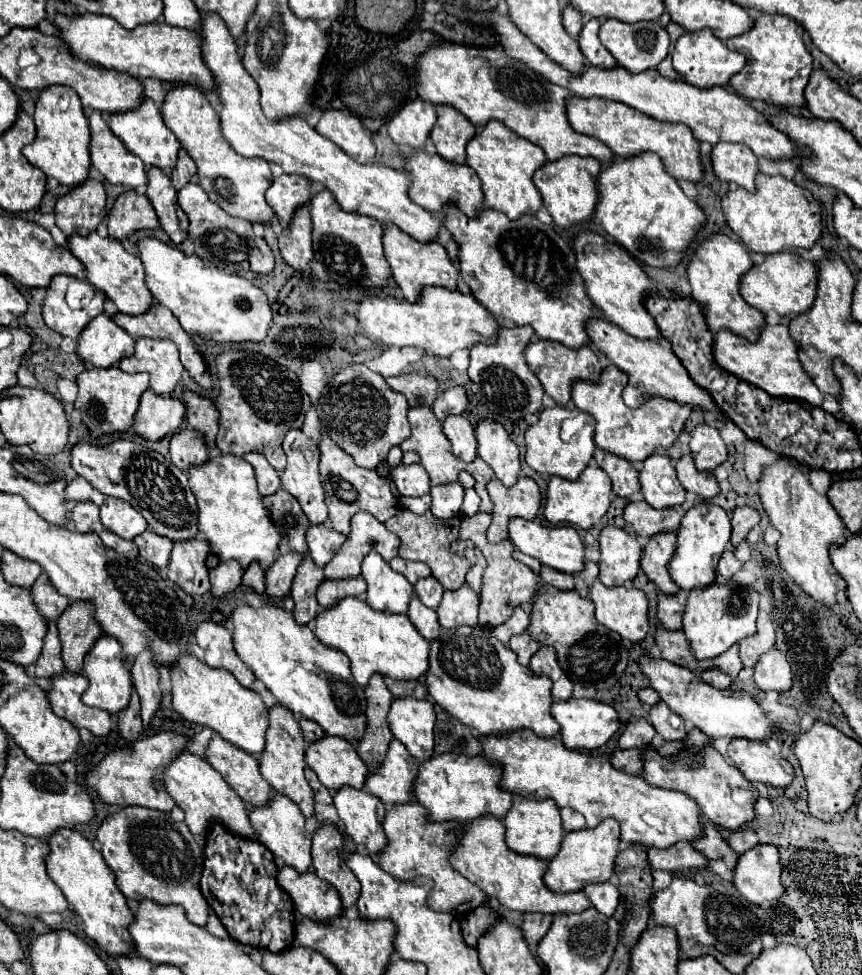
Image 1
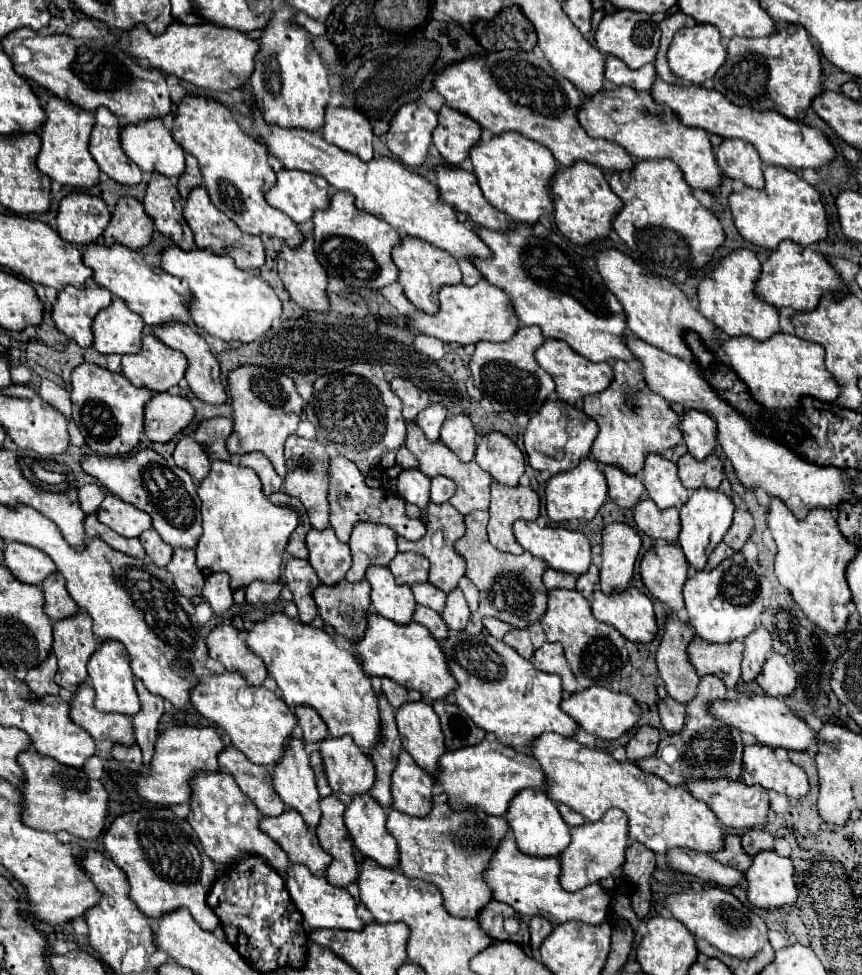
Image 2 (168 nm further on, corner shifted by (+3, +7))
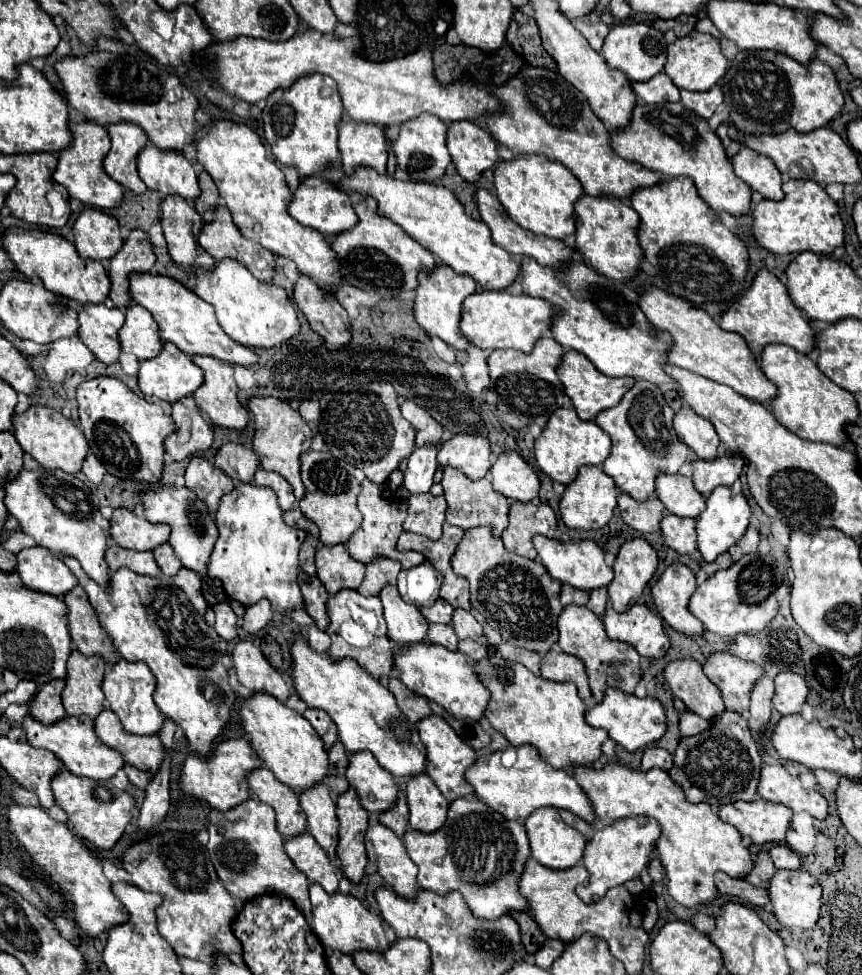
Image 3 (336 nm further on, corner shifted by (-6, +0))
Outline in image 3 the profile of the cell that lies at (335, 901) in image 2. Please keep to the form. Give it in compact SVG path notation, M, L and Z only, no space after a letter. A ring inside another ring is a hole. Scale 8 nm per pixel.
M312 883L310 885L310 901L312 901L310 925L324 947L330 947L330 949L336 949L342 953L354 953L360 949L384 951L390 947L390 943L384 935L384 925L382 925L380 917L372 915L356 897L342 895L342 893L330 895L320 885Z

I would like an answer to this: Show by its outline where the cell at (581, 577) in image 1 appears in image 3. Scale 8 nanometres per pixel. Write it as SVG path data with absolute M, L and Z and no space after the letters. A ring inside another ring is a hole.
M600 587L600 589L590 591L588 609L590 609L590 611L594 611L598 617L602 617L602 615L604 615L604 611L606 611L606 607L608 607L608 593L606 593L606 589L604 589L604 587Z

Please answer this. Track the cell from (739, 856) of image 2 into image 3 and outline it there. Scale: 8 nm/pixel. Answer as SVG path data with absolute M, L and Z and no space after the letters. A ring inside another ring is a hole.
M760 849L758 855L756 855L756 859L754 859L754 867L744 877L744 881L748 881L750 885L756 885L756 887L764 887L766 889L766 885L768 885L770 877L774 875L774 871L776 871L776 867L774 867L774 863L770 863L768 851Z

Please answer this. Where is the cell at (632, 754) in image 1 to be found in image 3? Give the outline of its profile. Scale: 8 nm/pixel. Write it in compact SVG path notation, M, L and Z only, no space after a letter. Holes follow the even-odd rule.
M726 709L712 721L708 731L680 739L674 753L674 767L668 773L682 787L686 799L690 799L692 803L704 801L720 807L738 799L756 799L760 767L760 751L748 729L748 721L742 715Z

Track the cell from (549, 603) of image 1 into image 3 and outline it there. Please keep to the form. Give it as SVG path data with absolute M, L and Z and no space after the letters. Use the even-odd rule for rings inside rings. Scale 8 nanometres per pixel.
M566 605L564 611L558 617L558 631L560 631L558 647L564 653L576 655L586 665L590 691L592 691L596 701L602 701L604 691L610 689L610 687L612 689L622 689L626 693L634 691L634 687L640 681L640 665L638 665L640 655L638 655L638 651L634 651L632 645L628 645L628 643L610 639L604 631L602 619L598 615L594 615L588 607Z

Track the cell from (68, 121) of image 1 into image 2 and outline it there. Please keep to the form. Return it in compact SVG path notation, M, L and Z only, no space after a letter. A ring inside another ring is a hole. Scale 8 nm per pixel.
M53 96L47 106L47 122L41 126L41 152L37 158L37 168L61 186L71 188L91 188L101 182L101 170L89 154L89 134L95 124L95 116L85 112L67 100Z

